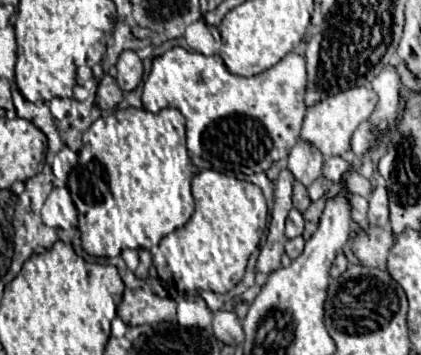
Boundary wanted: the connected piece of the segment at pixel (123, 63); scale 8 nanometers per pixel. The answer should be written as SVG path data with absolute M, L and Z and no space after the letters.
M126 50L120 54L118 58L118 74L116 74L116 80L120 84L120 88L124 92L130 92L134 90L140 82L142 82L142 76L144 76L144 66L142 66L142 60L138 58L136 52L132 50Z

